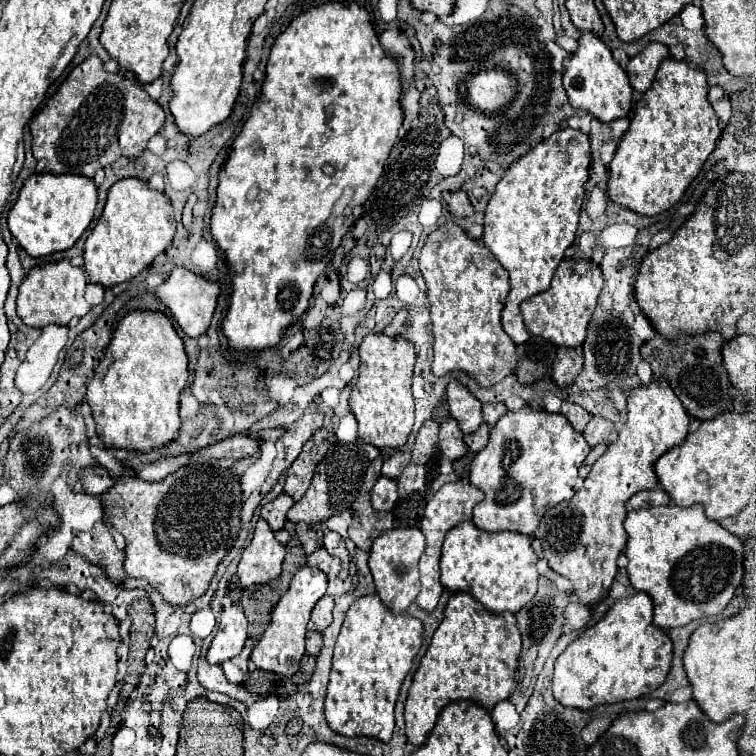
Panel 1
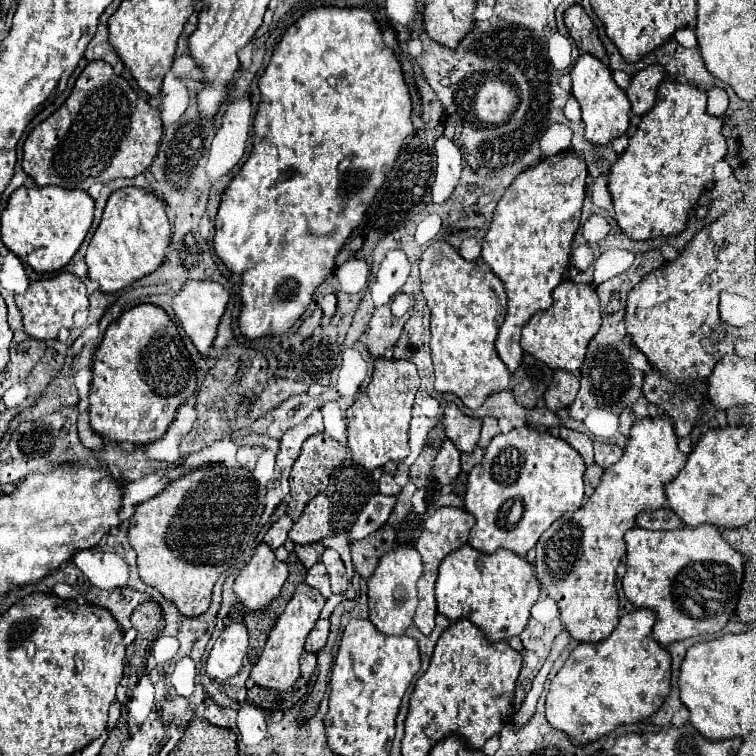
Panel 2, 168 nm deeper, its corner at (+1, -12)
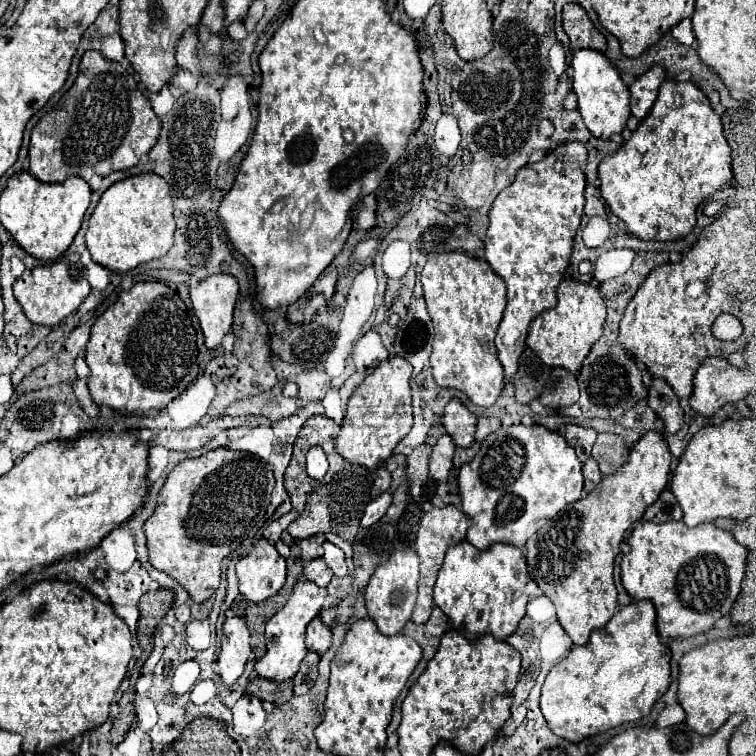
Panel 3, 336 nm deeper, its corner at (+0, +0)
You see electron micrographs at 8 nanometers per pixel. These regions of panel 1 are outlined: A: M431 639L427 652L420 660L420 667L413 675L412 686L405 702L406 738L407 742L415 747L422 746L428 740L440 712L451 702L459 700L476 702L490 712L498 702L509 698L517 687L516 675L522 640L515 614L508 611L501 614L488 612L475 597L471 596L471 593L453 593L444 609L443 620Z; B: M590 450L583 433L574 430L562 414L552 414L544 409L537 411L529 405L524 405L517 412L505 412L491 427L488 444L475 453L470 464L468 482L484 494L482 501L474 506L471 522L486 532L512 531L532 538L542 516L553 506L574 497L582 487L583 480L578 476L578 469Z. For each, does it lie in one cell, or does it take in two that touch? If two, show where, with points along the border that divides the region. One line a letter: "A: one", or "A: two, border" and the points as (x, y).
A: one
B: one

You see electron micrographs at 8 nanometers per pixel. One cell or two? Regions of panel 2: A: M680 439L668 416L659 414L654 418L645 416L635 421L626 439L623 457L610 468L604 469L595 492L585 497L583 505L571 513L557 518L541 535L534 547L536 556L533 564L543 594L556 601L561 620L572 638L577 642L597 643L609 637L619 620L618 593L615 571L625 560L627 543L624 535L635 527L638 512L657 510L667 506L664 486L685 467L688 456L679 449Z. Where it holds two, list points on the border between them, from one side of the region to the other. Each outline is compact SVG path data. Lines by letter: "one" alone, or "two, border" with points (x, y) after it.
A: one

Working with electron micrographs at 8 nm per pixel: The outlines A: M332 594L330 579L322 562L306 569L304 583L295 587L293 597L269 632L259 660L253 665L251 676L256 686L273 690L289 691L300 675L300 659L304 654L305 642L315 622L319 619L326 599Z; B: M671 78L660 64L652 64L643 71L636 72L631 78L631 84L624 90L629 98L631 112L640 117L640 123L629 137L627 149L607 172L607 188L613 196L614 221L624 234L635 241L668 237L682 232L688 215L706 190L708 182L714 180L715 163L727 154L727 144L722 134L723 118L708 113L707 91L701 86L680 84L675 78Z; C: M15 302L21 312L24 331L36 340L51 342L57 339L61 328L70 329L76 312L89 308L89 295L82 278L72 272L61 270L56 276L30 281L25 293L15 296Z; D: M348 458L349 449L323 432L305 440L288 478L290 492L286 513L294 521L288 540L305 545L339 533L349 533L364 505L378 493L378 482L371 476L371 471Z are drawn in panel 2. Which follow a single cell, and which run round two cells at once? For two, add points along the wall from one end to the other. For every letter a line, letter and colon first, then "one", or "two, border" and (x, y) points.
A: two, border (303, 583), (314, 587), (325, 599)
B: two, border (667, 76), (658, 84), (653, 105), (640, 117)
C: one
D: two, border (348, 459), (330, 473), (326, 488), (302, 509), (300, 516), (294, 521)

